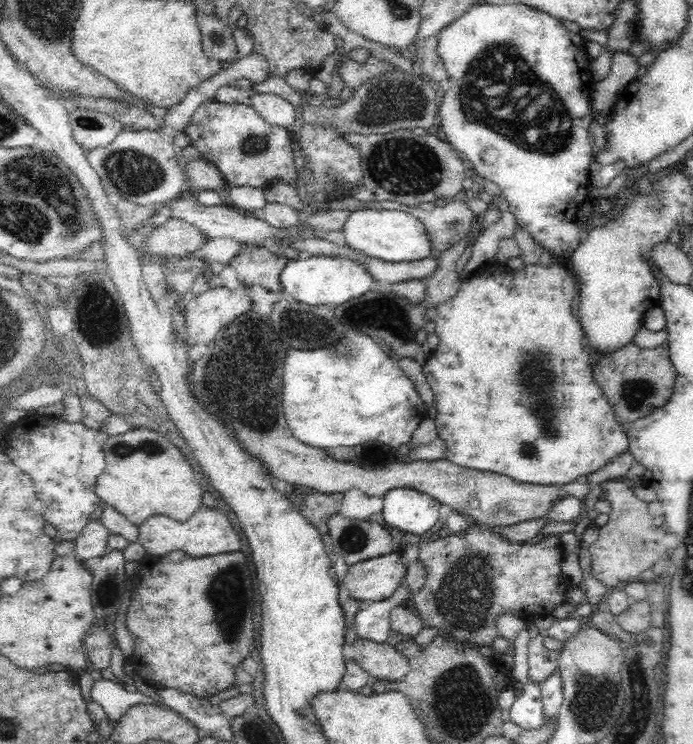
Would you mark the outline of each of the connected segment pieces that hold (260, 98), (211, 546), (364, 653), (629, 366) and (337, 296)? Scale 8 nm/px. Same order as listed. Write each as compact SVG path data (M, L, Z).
M250 90L252 107L262 115L266 122L281 126L290 132L295 131L300 124L301 115L298 115L296 107L282 98L272 94L257 94Z
M202 504L186 522L172 520L166 515L154 515L146 519L138 527L137 542L146 549L147 555L163 556L173 551L184 552L187 556L201 558L202 556L220 555L241 550L240 535L232 523L218 506L208 507Z
M357 638L353 645L353 659L370 676L376 676L379 680L400 681L410 672L409 660L387 642L377 643Z
M631 342L601 358L593 366L592 374L595 383L603 390L603 394L611 404L616 420L623 426L662 408L673 393L677 377L667 344L657 348L642 349Z
M323 256L290 257L289 262L282 268L280 281L280 290L290 295L292 299L296 299L298 302L304 302L304 304L310 304L310 306L324 306L324 304L334 304L334 306L338 306L338 304L344 304L344 302L348 302L348 300L352 300L352 298L358 298L358 296L362 296L365 292L373 290L373 288L370 287L371 284L376 287L375 282L373 282L373 277L366 272L364 265L360 264L359 261Z

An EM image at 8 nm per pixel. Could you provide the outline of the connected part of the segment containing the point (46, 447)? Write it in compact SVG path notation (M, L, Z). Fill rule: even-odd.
M33 412L4 431L2 451L34 483L35 493L44 506L45 520L56 528L58 540L74 541L77 536L80 536L89 523L88 516L101 502L94 488L98 475L105 467L105 453L102 452L102 446L96 442L96 431L86 427L82 422L66 423L60 421L59 417L39 416Z

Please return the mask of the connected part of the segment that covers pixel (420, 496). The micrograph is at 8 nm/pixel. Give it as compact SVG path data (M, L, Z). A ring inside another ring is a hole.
M393 488L384 495L385 521L402 532L424 536L436 524L440 502L412 488Z

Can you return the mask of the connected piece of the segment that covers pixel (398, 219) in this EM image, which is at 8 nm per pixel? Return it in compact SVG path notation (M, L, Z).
M393 209L356 210L347 217L341 231L344 234L345 244L371 259L382 259L387 263L405 263L430 256L430 241L426 229L409 213Z

